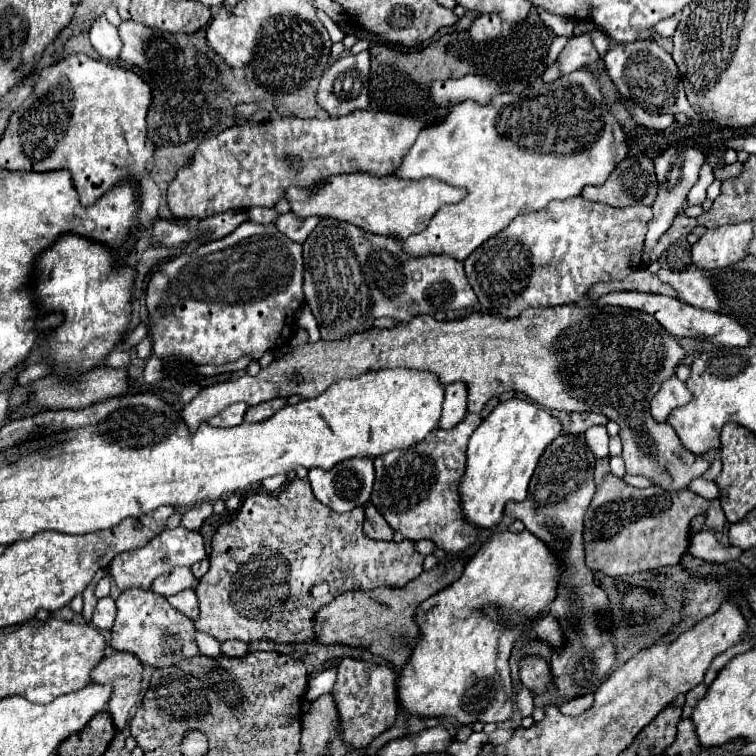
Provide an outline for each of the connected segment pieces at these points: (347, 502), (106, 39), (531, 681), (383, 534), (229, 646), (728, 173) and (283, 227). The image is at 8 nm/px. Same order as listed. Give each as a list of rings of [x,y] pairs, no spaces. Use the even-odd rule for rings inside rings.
[[[352,457],[352,459],[346,459],[338,465],[334,465],[328,471],[314,467],[314,469],[310,469],[308,479],[310,479],[312,491],[318,501],[332,507],[336,513],[344,513],[344,511],[364,505],[370,499],[372,485],[374,485],[374,465],[372,465],[372,459],[368,459],[368,457]]]
[[[104,15],[96,17],[96,21],[92,23],[90,41],[92,41],[92,47],[102,55],[102,59],[118,61],[122,41],[118,37],[118,29]]]
[[[526,657],[526,659],[522,659],[522,663],[520,663],[520,677],[522,677],[522,683],[528,689],[536,691],[536,693],[550,689],[550,685],[552,685],[550,683],[552,673],[550,673],[546,661],[542,661],[538,657]]]
[[[366,505],[366,519],[364,519],[364,533],[370,539],[380,539],[380,541],[390,541],[394,535],[394,529],[386,523],[386,519],[378,513],[374,505]]]
[[[228,640],[221,644],[222,654],[229,657],[239,658],[244,657],[248,653],[246,643],[238,640]]]
[[[732,163],[732,165],[724,165],[724,167],[716,167],[714,177],[724,181],[724,179],[730,179],[734,175],[740,175],[740,171],[742,171],[742,163]]]
[[[284,213],[278,221],[276,221],[276,227],[280,233],[284,233],[286,237],[294,239],[296,243],[304,243],[308,239],[308,235],[312,233],[312,229],[318,225],[318,217],[306,217],[306,219],[300,219],[300,217],[294,217],[294,213]]]

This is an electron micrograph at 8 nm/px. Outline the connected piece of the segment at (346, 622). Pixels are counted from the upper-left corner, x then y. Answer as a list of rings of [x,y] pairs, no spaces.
[[[454,555],[446,563],[438,563],[434,569],[424,571],[420,577],[410,581],[404,587],[376,587],[370,591],[350,591],[338,595],[330,605],[322,607],[314,617],[314,635],[320,645],[348,645],[372,651],[372,655],[388,659],[400,671],[410,659],[412,647],[402,645],[400,637],[412,639],[420,633],[414,623],[418,605],[430,595],[446,589],[456,579],[460,579],[466,567],[466,555]]]

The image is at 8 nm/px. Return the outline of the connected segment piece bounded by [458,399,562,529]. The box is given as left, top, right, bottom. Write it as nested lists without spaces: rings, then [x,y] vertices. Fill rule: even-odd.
[[[524,399],[498,403],[494,411],[472,433],[466,451],[466,471],[458,483],[464,521],[478,529],[496,529],[504,519],[508,501],[524,501],[536,463],[554,437],[562,433],[562,423]]]

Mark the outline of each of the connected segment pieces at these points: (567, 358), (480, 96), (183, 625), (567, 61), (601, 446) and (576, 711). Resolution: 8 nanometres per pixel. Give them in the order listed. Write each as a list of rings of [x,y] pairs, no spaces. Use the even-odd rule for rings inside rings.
[[[560,305],[546,309],[526,309],[516,319],[506,319],[490,313],[470,313],[468,317],[454,321],[436,321],[432,315],[418,315],[408,323],[400,323],[390,329],[370,329],[356,333],[342,341],[316,341],[310,345],[300,345],[282,359],[276,359],[270,367],[262,369],[256,377],[244,375],[240,379],[214,383],[204,387],[184,409],[182,419],[188,425],[190,435],[196,433],[202,421],[218,415],[232,403],[244,401],[246,405],[258,405],[274,397],[300,395],[302,399],[312,399],[322,395],[332,383],[338,383],[344,377],[358,377],[362,373],[380,371],[380,369],[416,369],[428,371],[438,377],[442,385],[462,381],[468,387],[468,411],[480,413],[488,399],[504,391],[524,393],[528,399],[558,411],[594,411],[602,413],[610,421],[620,425],[622,439],[622,457],[626,463],[628,475],[646,475],[656,481],[656,485],[680,491],[692,479],[700,477],[708,469],[708,461],[692,455],[680,443],[676,431],[668,423],[658,423],[650,415],[650,401],[658,393],[660,385],[676,373],[686,351],[680,347],[674,335],[670,335],[652,315],[622,309],[622,307],[580,307],[580,305]]]
[[[466,75],[460,79],[450,81],[434,81],[430,83],[430,97],[434,103],[460,103],[464,99],[476,99],[478,103],[486,103],[490,97],[500,93],[500,87],[496,81],[490,81],[488,77],[478,75]]]
[[[126,589],[116,601],[118,613],[110,629],[108,645],[116,651],[128,651],[136,655],[144,665],[166,667],[180,659],[198,655],[198,645],[194,641],[194,621],[178,613],[162,595],[144,589]]]
[[[580,35],[580,37],[570,37],[568,45],[564,47],[564,51],[560,53],[560,69],[562,75],[572,73],[576,69],[588,67],[592,63],[596,63],[600,59],[600,55],[596,53],[590,35]]]
[[[594,425],[584,435],[596,457],[608,457],[608,433],[604,425]]]
[[[582,695],[582,697],[578,697],[578,699],[574,699],[574,701],[566,701],[566,703],[562,703],[560,705],[560,713],[562,715],[580,715],[582,711],[586,711],[586,709],[590,709],[592,707],[592,701],[594,701],[594,695]]]

